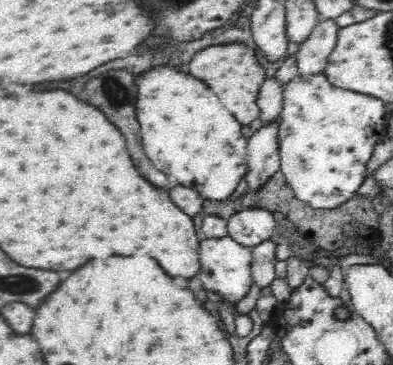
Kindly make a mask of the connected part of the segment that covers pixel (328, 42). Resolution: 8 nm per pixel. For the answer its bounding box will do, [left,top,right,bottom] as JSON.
[299,19,342,74]

